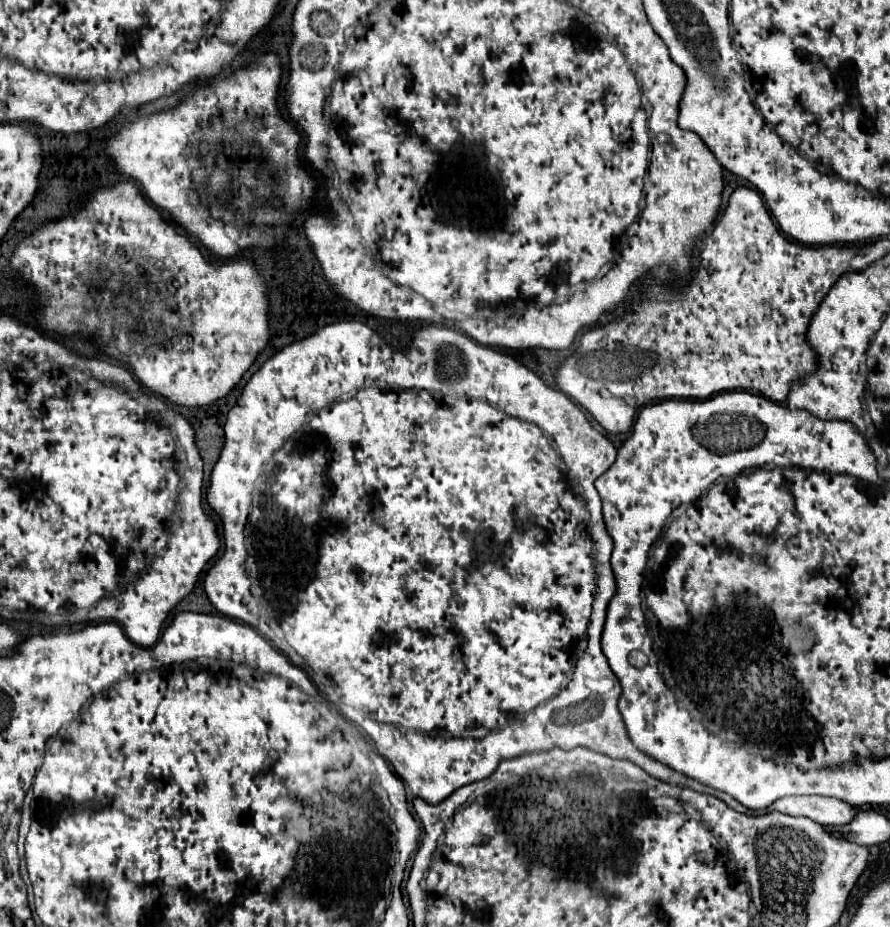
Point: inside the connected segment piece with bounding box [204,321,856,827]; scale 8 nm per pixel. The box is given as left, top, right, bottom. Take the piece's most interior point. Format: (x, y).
(386, 537)

